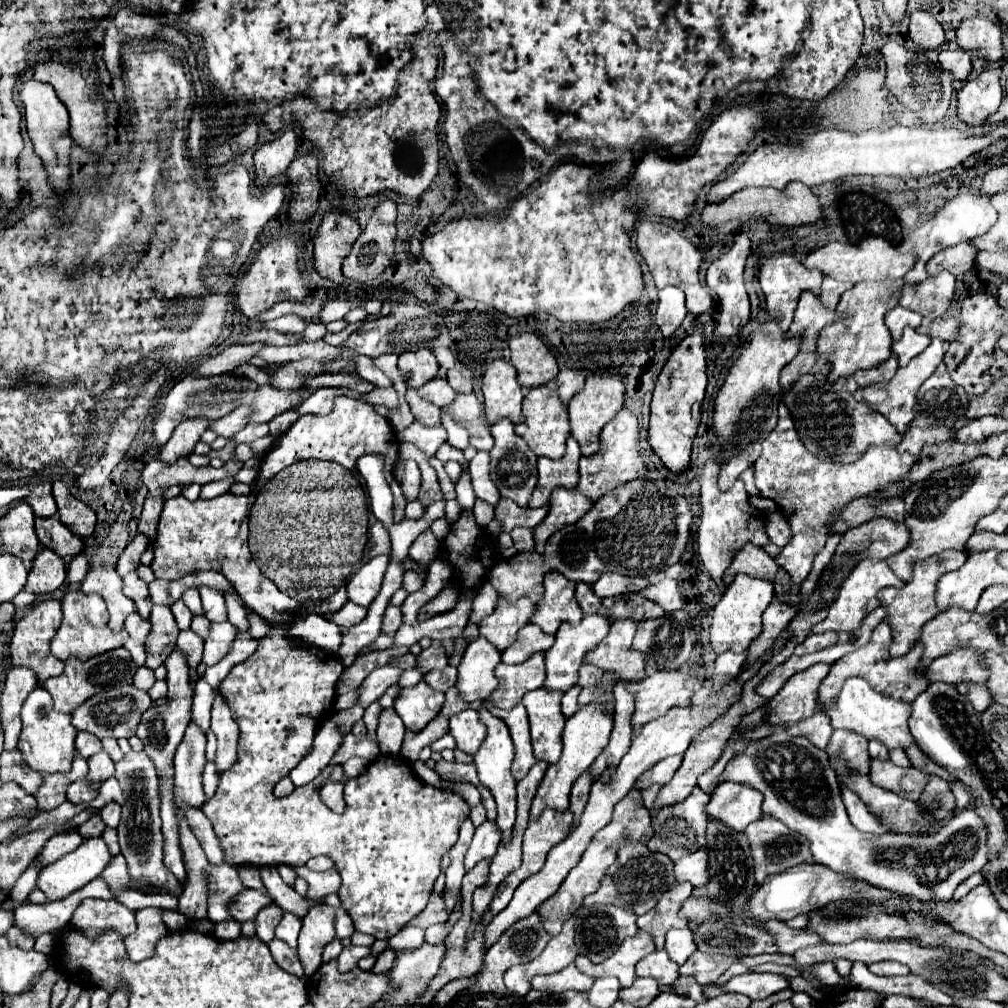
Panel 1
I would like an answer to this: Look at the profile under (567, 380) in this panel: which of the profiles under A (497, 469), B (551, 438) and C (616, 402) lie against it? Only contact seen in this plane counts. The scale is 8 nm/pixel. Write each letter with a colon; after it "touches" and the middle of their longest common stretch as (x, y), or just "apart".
A: apart
B: touches (559, 398)
C: touches (579, 390)

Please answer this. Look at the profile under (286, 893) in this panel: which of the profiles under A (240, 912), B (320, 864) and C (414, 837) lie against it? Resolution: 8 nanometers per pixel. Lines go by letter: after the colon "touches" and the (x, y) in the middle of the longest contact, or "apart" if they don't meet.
A: touches (270, 896)
B: apart
C: touches (268, 866)

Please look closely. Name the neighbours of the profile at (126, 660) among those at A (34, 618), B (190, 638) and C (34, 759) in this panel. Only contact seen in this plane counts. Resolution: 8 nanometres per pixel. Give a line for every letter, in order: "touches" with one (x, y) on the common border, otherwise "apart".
A: touches (56, 675)
B: apart
C: touches (52, 701)

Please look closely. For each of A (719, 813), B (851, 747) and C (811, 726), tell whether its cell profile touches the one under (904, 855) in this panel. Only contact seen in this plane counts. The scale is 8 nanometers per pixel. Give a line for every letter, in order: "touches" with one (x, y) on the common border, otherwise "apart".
A: touches (753, 787)
B: touches (828, 756)
C: touches (805, 737)

